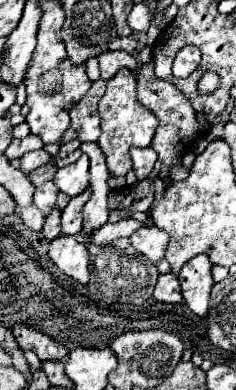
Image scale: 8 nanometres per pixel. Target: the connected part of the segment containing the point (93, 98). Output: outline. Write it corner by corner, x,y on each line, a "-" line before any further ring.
95,80
93,86
89,88
89,92
81,98
81,102
77,102
71,110
71,128
63,134
61,144
77,138
81,142
97,142
99,134
101,134
101,118
99,118
99,110
97,104
101,100
101,94
105,94
105,80

